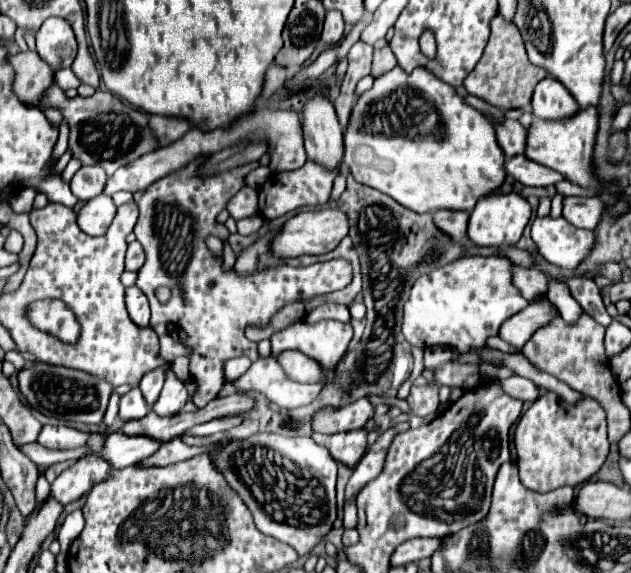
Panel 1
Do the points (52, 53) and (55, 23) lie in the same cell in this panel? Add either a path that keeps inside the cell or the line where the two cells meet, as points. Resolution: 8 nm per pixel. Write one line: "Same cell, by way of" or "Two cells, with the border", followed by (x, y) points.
Same cell, by way of (51, 39)

